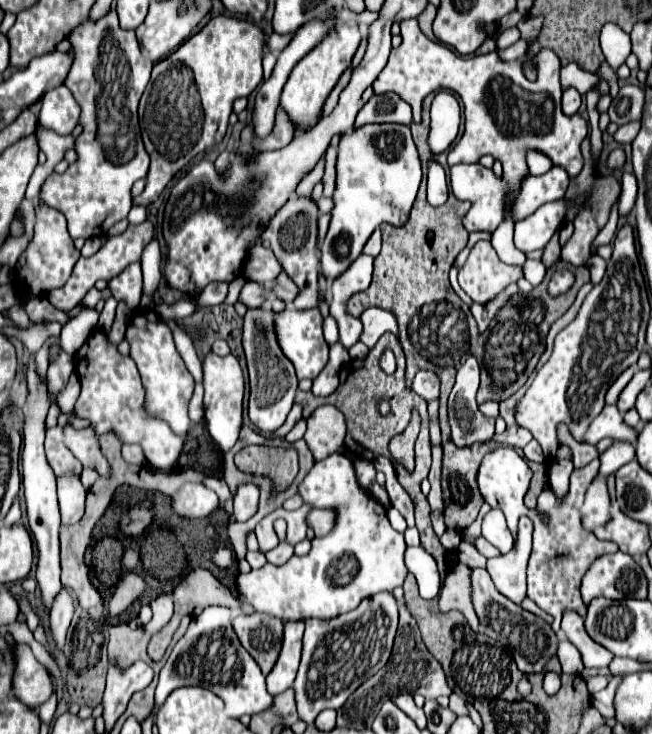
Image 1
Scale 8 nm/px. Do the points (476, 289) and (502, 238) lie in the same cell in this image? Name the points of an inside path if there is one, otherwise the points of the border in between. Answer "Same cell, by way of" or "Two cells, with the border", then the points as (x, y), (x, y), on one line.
Two cells, with the border (491, 240), (499, 259), (503, 263), (522, 266)

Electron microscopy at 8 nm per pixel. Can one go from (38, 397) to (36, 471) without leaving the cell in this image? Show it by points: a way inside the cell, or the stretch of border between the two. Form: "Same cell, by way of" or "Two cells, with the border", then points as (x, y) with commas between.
Same cell, by way of (35, 434)

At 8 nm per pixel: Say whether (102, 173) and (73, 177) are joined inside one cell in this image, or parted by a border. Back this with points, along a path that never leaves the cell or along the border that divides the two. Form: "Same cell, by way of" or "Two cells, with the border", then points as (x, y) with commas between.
Same cell, by way of (87, 177)

